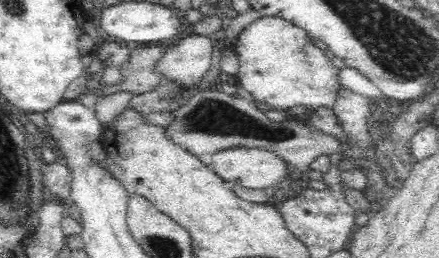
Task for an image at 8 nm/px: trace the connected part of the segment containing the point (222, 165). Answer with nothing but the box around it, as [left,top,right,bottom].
[209,147,296,189]

